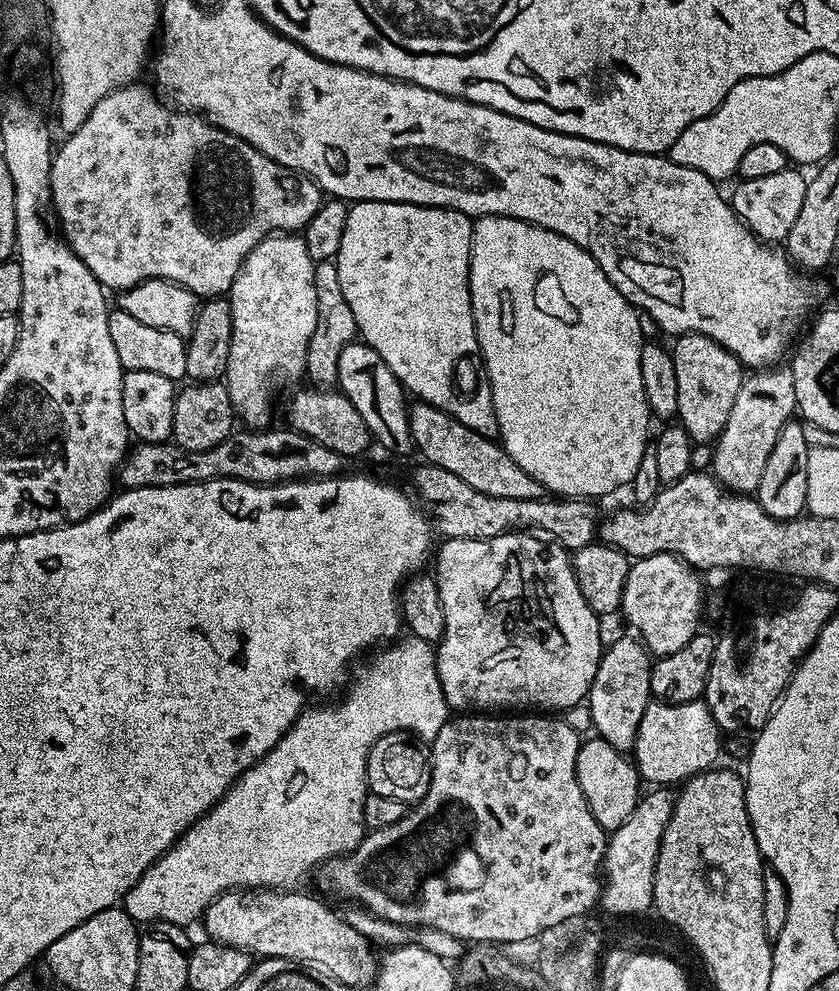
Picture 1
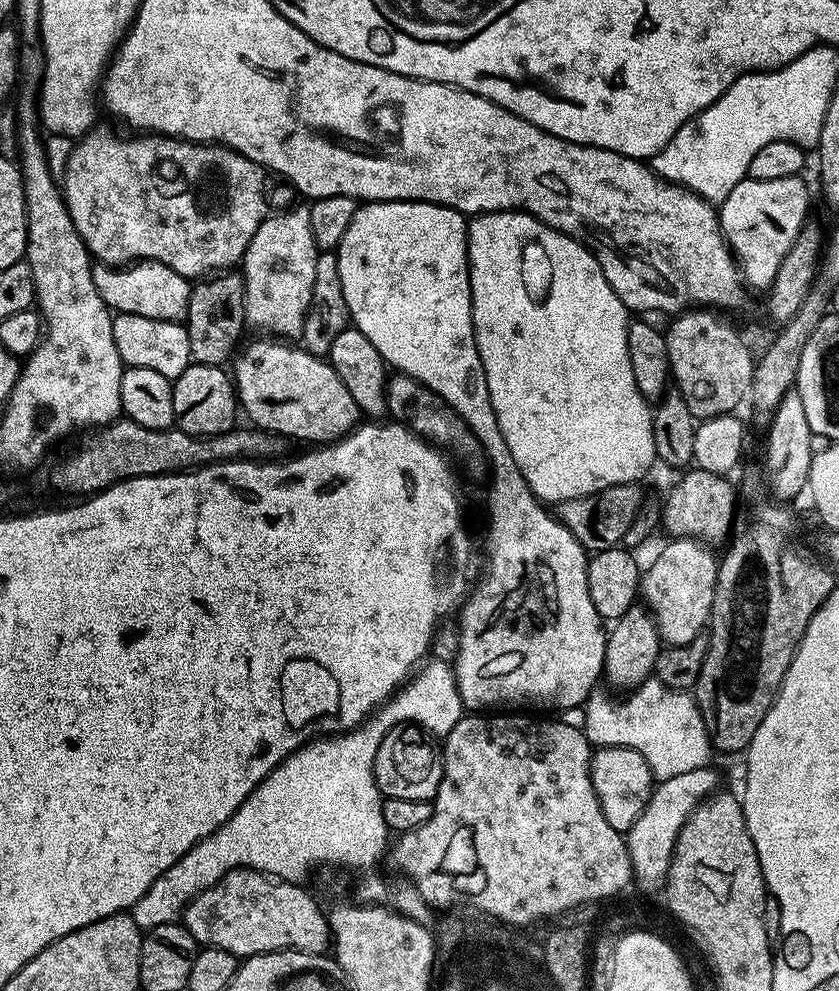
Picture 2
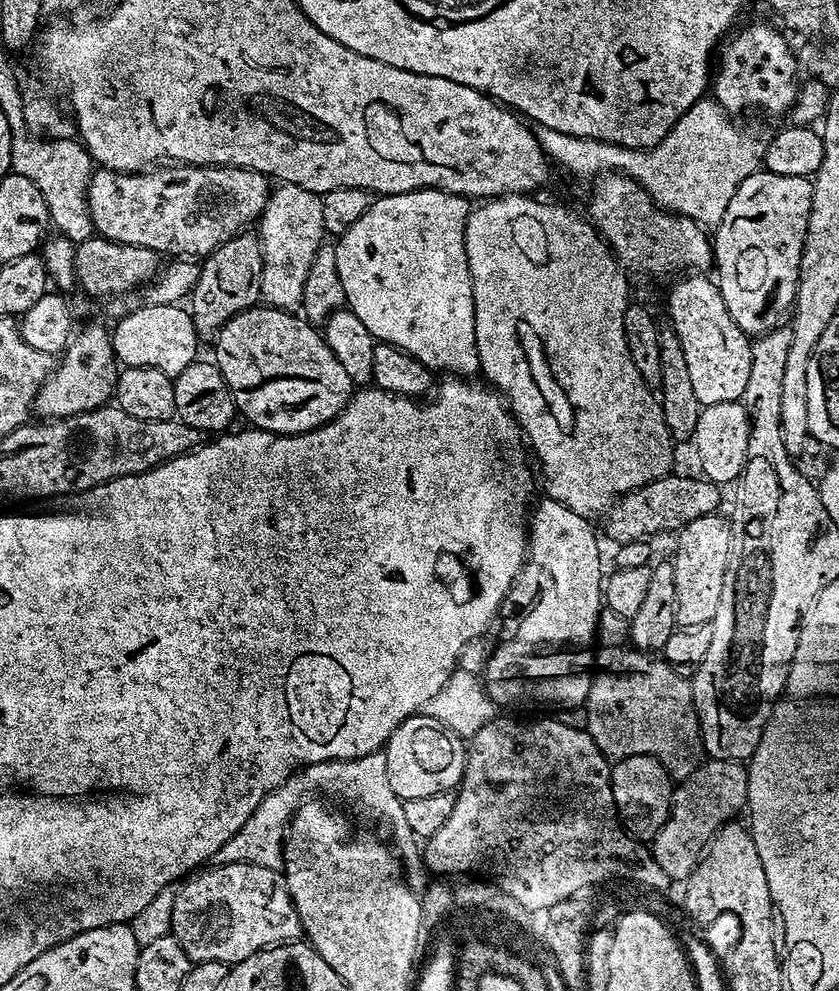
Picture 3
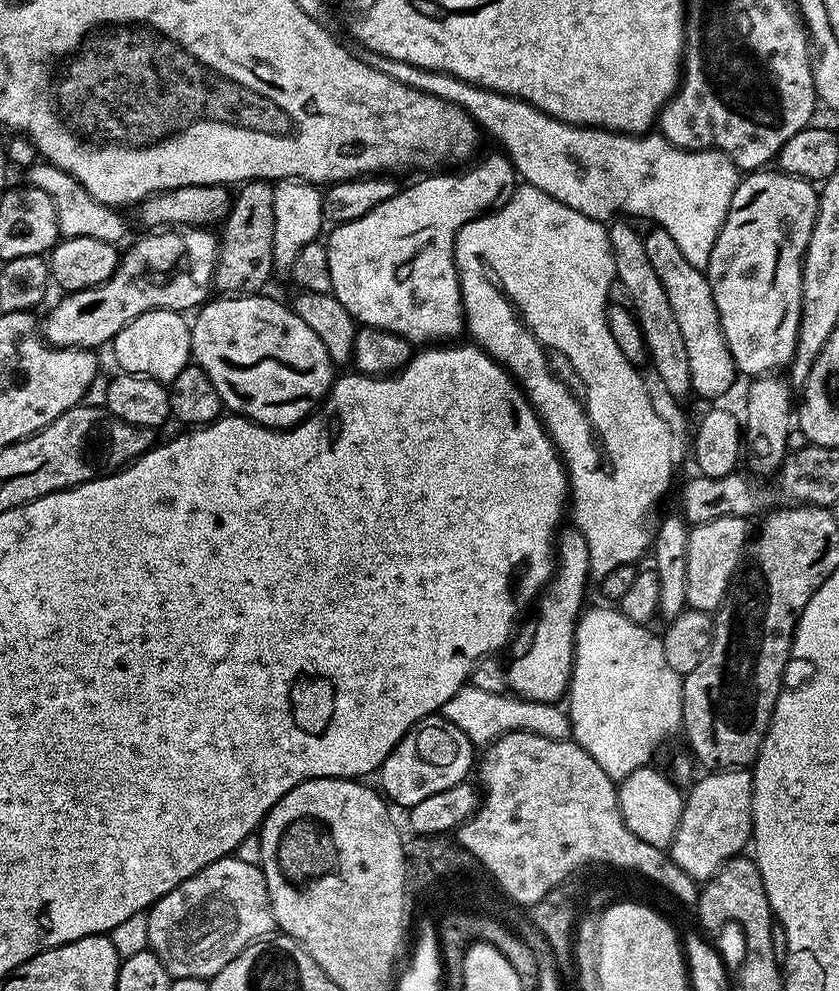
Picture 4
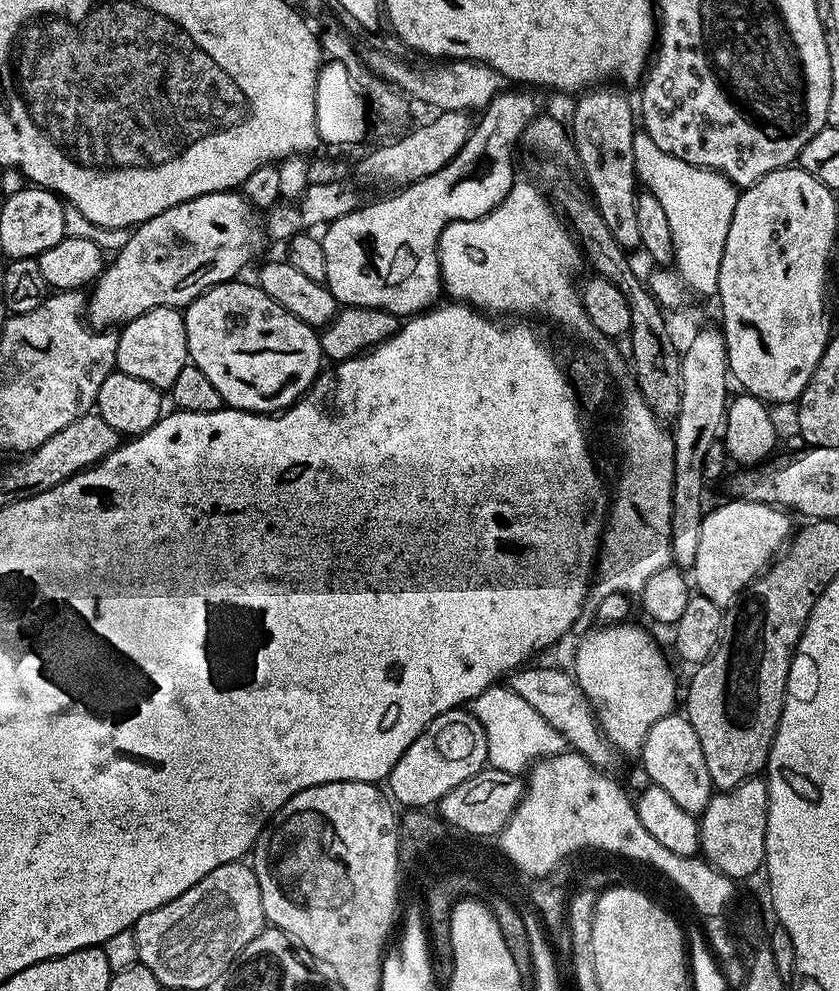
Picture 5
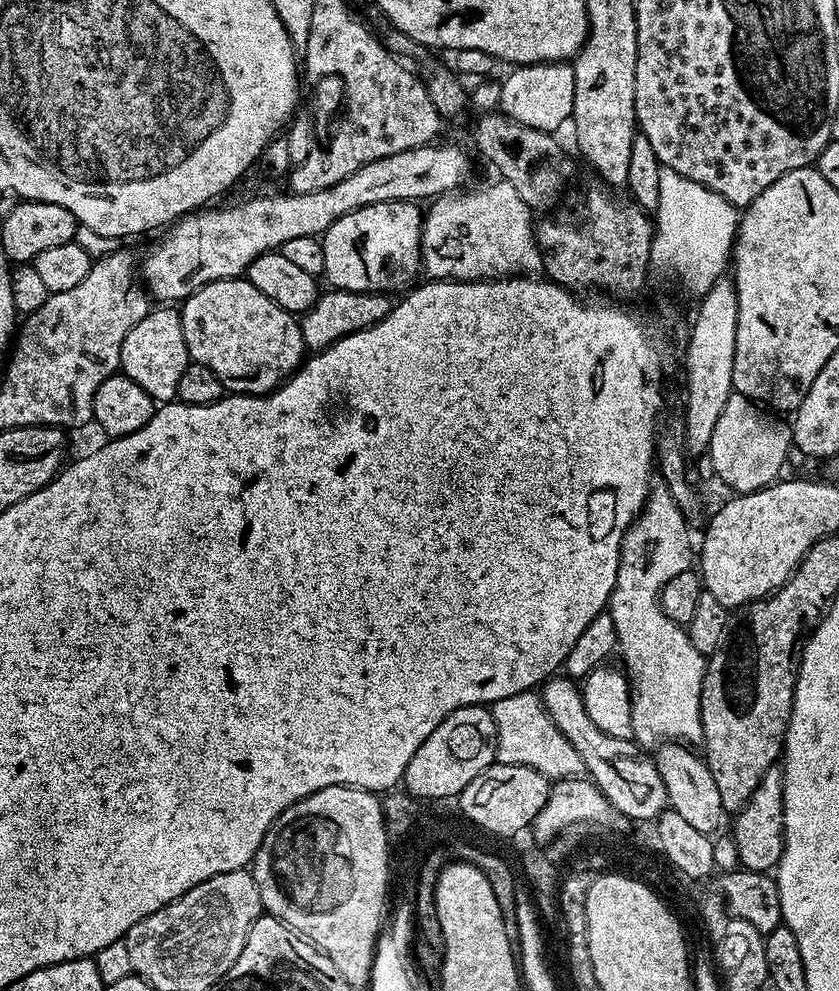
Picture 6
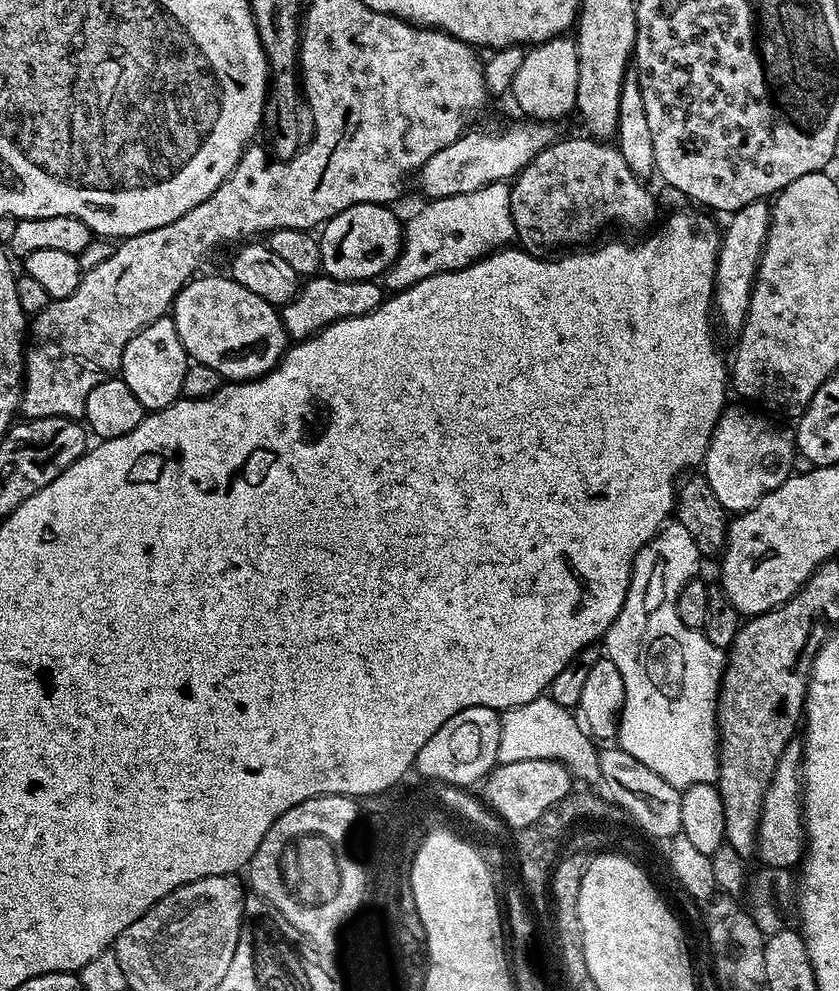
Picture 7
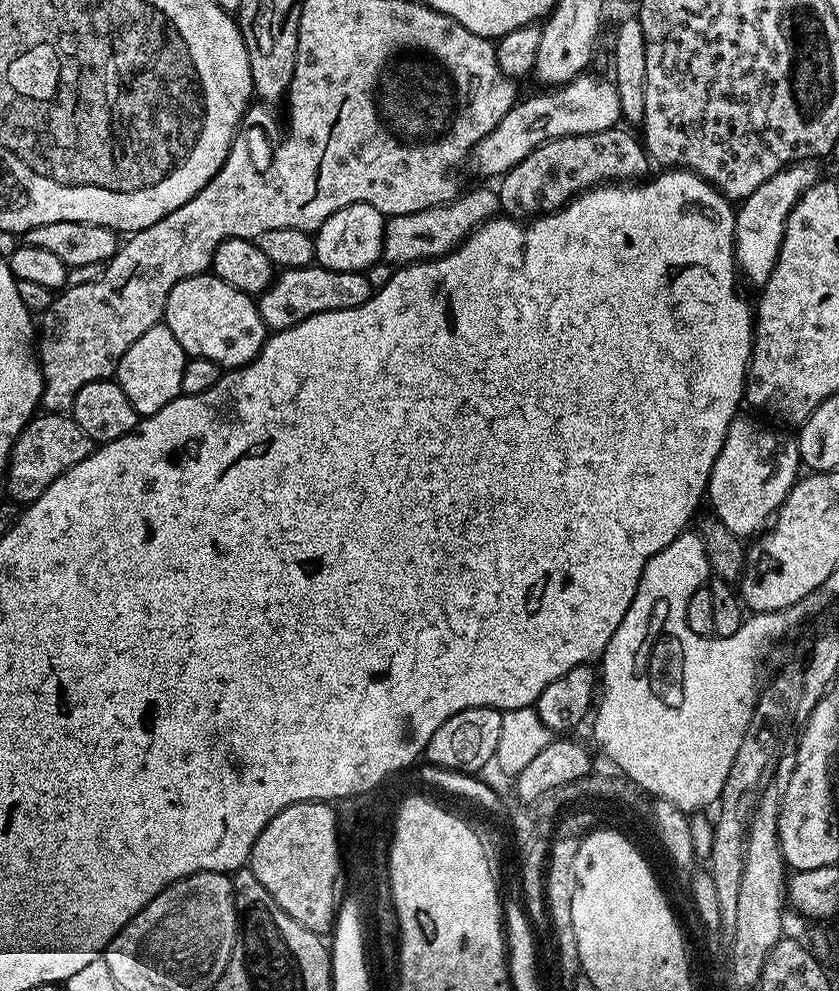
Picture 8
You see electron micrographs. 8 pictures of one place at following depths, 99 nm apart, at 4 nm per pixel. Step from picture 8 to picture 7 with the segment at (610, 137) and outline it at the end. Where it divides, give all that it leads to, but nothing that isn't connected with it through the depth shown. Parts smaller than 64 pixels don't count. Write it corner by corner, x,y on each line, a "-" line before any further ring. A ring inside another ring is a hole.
579,135
553,140
511,181
510,218
514,218
516,240
533,254
543,253
543,248
572,250
587,245
611,224
651,229
657,223
651,190
626,166
615,143

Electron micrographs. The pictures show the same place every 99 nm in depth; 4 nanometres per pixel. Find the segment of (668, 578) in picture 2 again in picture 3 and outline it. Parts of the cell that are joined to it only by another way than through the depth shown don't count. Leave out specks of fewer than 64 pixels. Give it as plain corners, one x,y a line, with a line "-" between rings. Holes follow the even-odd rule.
720,514
703,516
680,529
676,544
684,548
672,564
676,587
676,622
681,629
711,625
722,598
722,582
726,578
728,559
732,549
732,525

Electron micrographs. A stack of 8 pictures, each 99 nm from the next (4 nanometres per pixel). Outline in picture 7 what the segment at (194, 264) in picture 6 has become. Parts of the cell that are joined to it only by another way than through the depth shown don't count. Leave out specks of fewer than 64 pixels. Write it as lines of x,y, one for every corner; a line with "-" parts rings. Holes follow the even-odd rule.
520,118
517,124
501,132
465,131
422,165
418,173
420,188
425,197
441,200
454,194
470,194
487,184
511,181
546,145
557,139
558,132
552,128
555,127
543,120

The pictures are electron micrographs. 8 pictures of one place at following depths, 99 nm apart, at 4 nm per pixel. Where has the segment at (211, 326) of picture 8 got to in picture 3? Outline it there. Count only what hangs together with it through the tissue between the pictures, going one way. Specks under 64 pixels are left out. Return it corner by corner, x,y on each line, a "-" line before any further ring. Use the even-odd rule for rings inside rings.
257,306
230,318
214,337
216,369
222,374
236,411
249,420
253,429
274,436
301,436
329,424
347,406
354,391
354,381
346,374
342,362
334,358
323,335
307,319
291,311

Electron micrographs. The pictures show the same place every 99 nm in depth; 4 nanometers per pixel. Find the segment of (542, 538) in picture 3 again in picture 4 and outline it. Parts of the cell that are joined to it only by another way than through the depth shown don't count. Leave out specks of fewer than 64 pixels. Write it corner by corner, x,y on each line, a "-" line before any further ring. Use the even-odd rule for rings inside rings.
575,526
566,528
559,533
558,543
554,548
558,557
554,564
554,575
538,600
540,617
536,620
532,641
529,642
528,649
513,664
507,665
507,687
522,700
556,704
559,696
563,697
569,691
576,624
586,604
584,587
587,586
588,580
590,581
590,550
579,528

